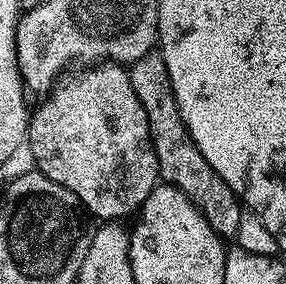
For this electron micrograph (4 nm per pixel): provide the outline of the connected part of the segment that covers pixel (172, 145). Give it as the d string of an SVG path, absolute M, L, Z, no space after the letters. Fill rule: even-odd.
M144 57L128 68L131 89L135 89L135 97L139 97L139 105L143 105L143 113L147 113L149 132L151 133L151 145L155 149L157 158L157 173L164 182L177 187L191 200L195 209L203 213L203 217L211 225L211 229L222 237L233 237L243 214L239 200L233 191L207 165L207 157L199 153L195 141L189 136L189 130L185 128L185 122L177 108L177 102L171 89L171 81L167 77L167 69L159 57Z

